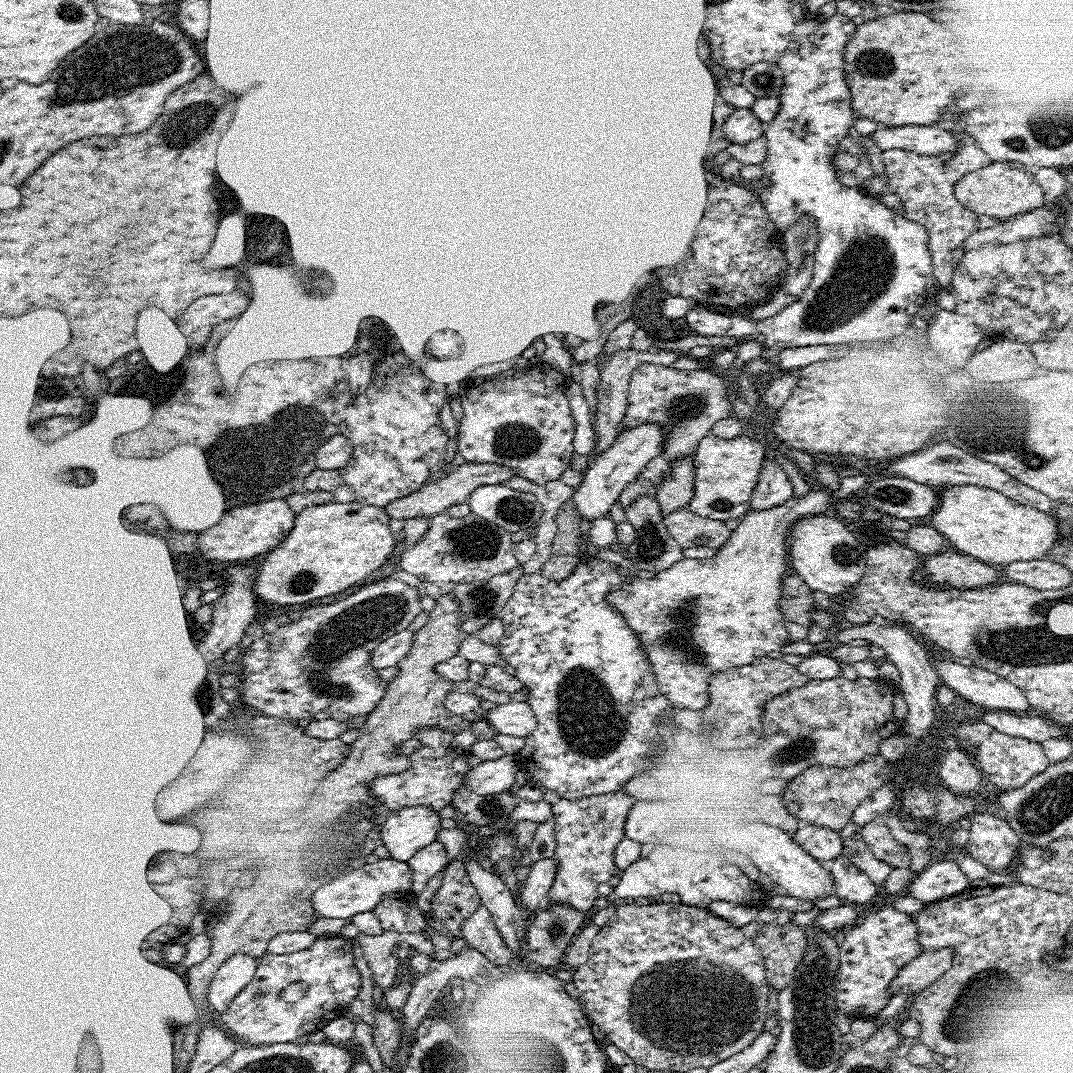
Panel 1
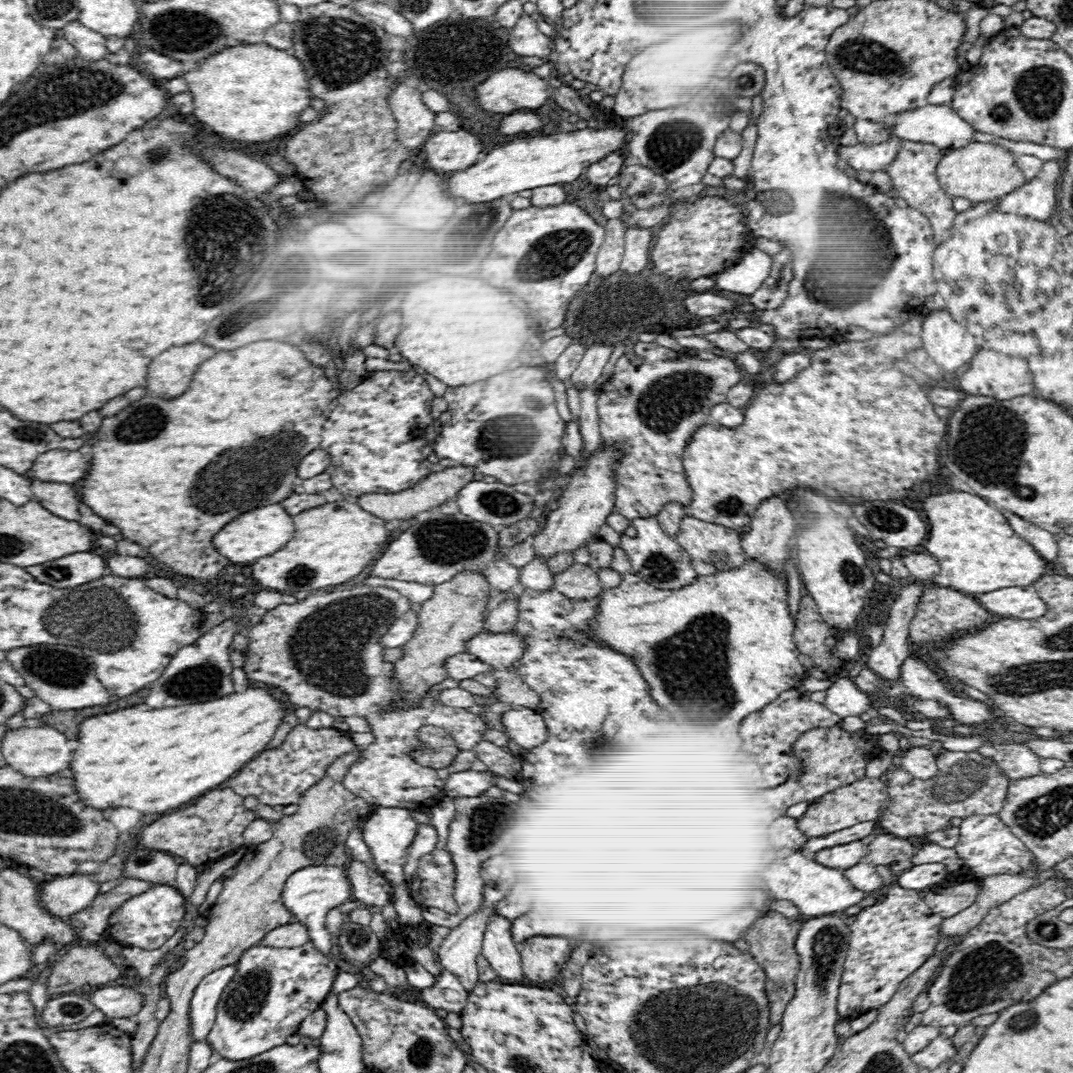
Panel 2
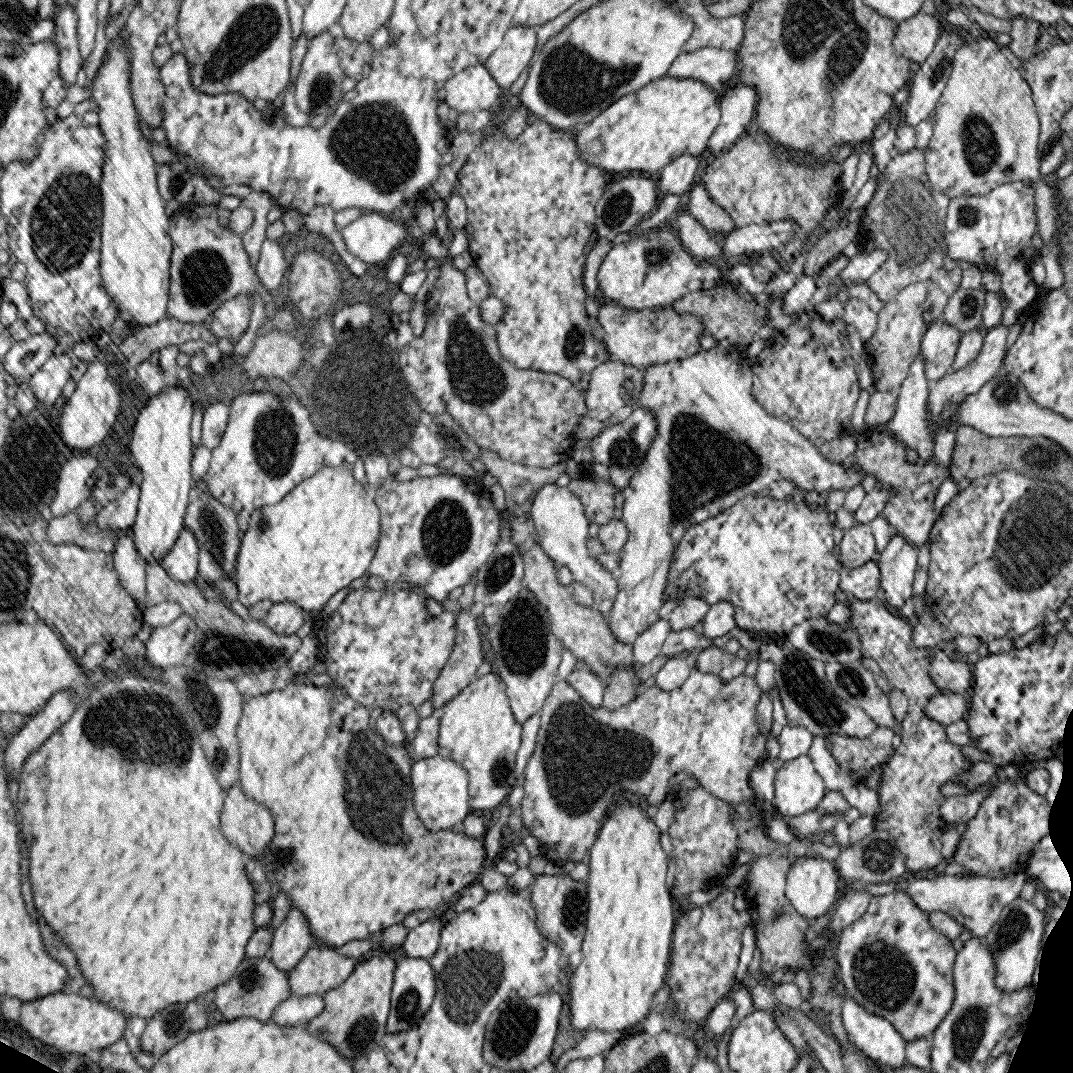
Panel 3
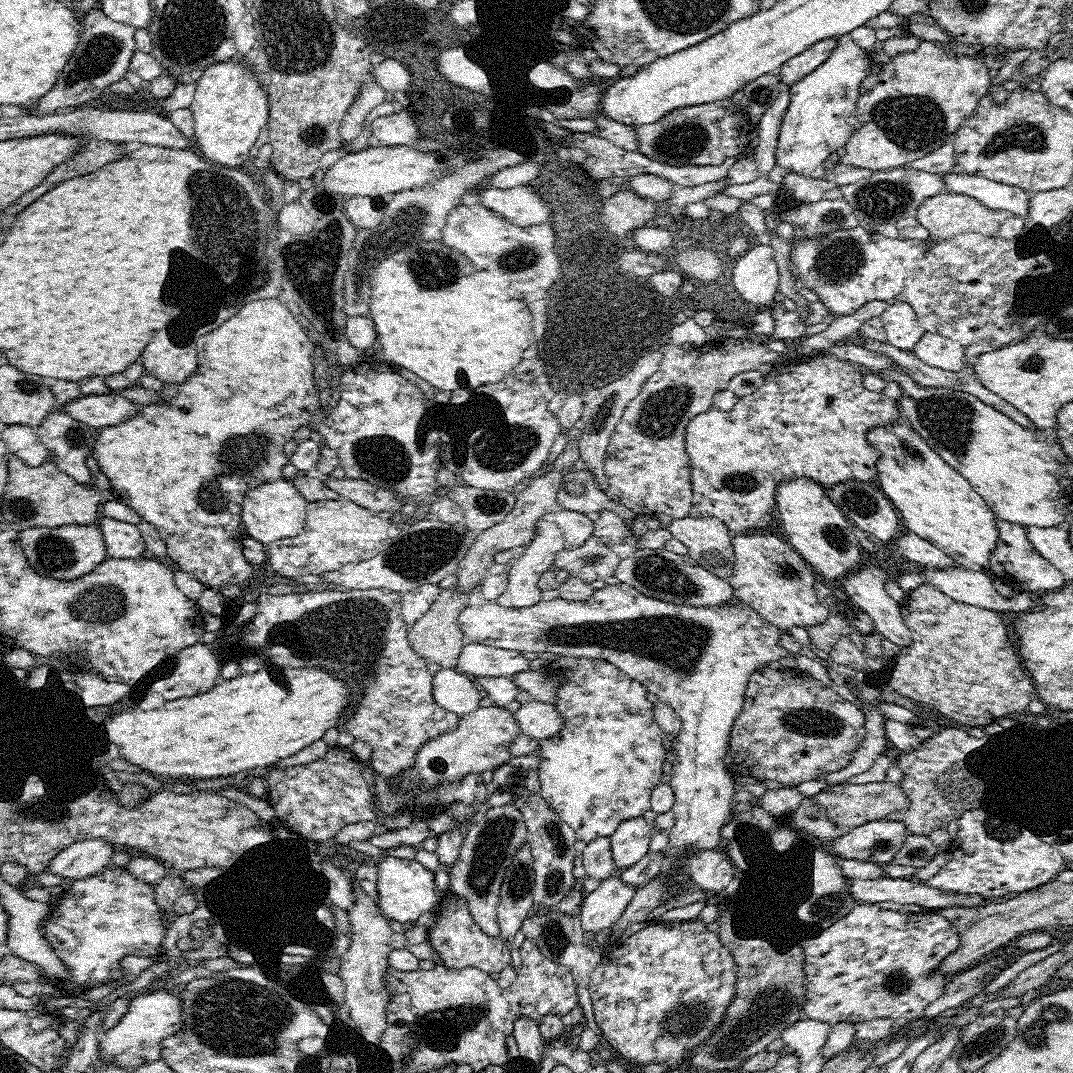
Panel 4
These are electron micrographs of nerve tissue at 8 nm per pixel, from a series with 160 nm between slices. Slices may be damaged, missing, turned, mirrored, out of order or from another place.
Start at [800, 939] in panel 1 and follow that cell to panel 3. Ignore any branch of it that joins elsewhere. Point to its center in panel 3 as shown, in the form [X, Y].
[975, 453]

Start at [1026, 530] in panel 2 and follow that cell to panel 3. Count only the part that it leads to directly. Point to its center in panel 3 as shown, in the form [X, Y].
[716, 66]

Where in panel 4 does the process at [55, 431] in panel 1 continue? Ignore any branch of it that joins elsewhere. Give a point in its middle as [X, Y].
[99, 411]

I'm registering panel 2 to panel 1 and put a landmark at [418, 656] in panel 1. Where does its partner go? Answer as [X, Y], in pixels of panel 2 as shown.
[411, 649]

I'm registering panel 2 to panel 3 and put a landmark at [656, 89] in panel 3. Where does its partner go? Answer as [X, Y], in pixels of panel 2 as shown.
[1005, 525]

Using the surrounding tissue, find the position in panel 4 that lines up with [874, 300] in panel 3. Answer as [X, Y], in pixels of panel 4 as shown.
[891, 769]

